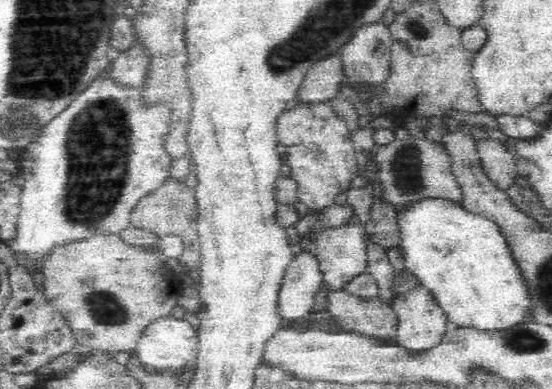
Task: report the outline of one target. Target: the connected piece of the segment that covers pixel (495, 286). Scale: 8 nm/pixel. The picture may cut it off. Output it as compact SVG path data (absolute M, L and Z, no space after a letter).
M421 199L397 217L406 269L431 291L449 323L502 331L535 322L535 298L529 282L513 258L507 238L492 219L475 215L447 199Z

